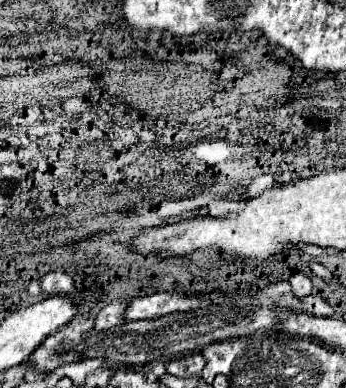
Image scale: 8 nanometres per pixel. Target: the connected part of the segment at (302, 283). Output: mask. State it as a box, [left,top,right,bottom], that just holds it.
[289,274,313,296]

